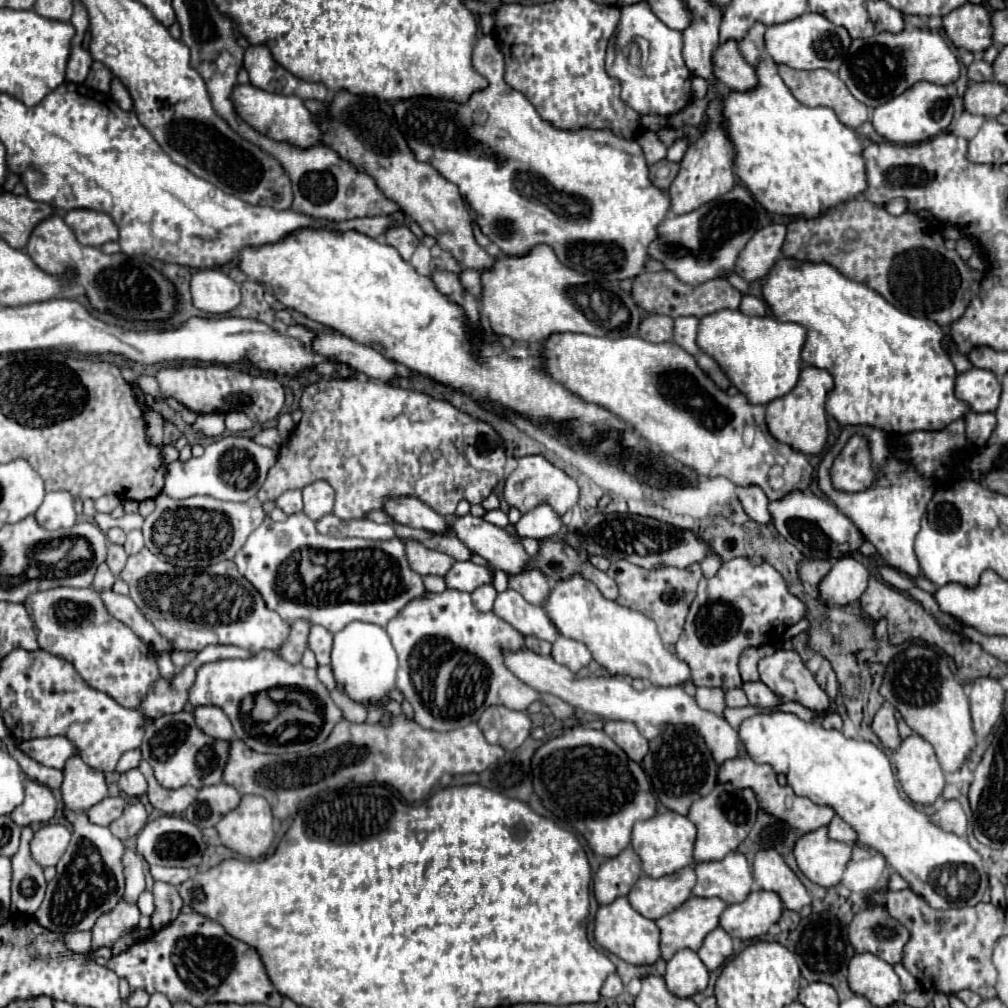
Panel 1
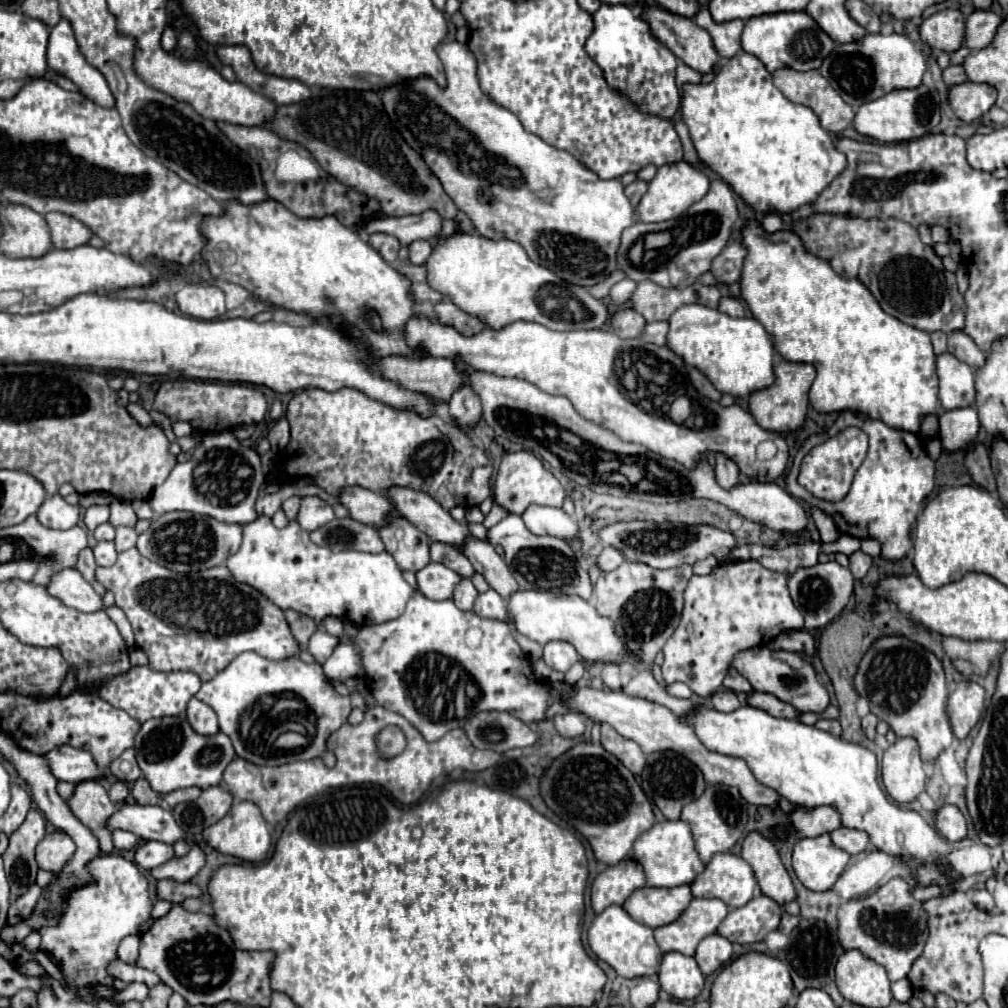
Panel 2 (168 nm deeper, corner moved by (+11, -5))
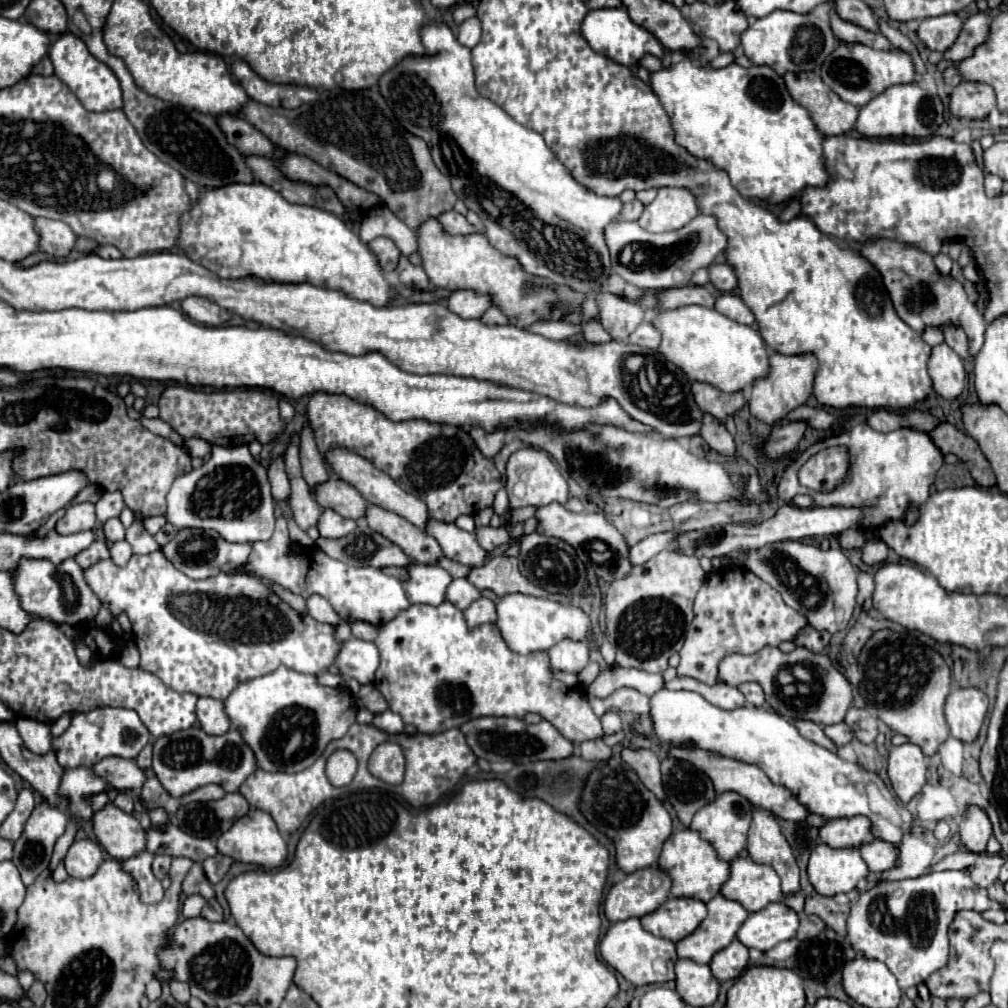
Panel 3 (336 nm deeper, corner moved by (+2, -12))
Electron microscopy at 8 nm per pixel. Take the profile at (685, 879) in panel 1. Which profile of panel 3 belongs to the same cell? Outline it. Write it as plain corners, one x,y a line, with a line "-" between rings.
670,897
656,909
656,913
646,913
640,921
646,931
656,937
664,937
670,941
680,941
690,935
700,921
706,917
706,905
692,897

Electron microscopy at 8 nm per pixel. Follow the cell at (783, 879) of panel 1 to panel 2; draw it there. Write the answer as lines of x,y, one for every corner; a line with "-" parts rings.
749,832
743,840
741,858
749,862
751,868
755,870
755,878
765,896
779,902
779,906
795,900
793,882
773,842
763,838
759,832

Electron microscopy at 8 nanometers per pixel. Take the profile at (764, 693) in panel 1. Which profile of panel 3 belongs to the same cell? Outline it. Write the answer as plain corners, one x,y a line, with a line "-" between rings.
794,719
794,725
796,725
796,729
800,731
802,737
806,737
806,739
810,739
810,741
814,741
814,743
826,747
826,749
836,751
836,745
824,735
824,731
822,731
822,727
820,727
818,723
806,721
806,719

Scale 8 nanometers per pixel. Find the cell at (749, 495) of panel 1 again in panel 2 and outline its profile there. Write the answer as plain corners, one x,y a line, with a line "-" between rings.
721,452
715,454
715,472
717,472
717,482
723,488
731,488
731,486
739,484
739,468
737,468
737,464
731,458
727,458
725,454
721,454

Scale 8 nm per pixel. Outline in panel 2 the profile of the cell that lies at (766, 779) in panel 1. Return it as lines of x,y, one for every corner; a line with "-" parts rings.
817,806
817,808
797,808
791,814
793,826
803,836
821,836
825,832
833,832
841,828
841,814
833,806

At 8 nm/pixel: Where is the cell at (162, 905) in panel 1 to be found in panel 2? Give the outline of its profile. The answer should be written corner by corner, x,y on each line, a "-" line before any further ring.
159,880
157,894
161,900
171,900
175,904
181,904
185,898
195,896
201,898
201,888
193,882
175,882
175,880

